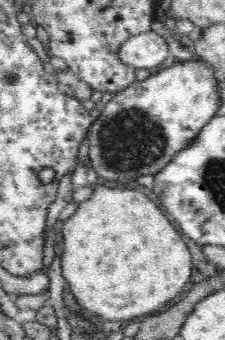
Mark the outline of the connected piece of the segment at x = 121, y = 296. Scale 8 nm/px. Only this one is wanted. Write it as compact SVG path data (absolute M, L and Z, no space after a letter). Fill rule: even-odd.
M95 185L91 198L79 203L79 208L63 224L64 248L62 255L63 276L71 293L85 313L93 313L110 322L142 319L154 314L165 302L174 302L191 276L191 254L181 234L171 226L159 206L129 186L107 188Z

